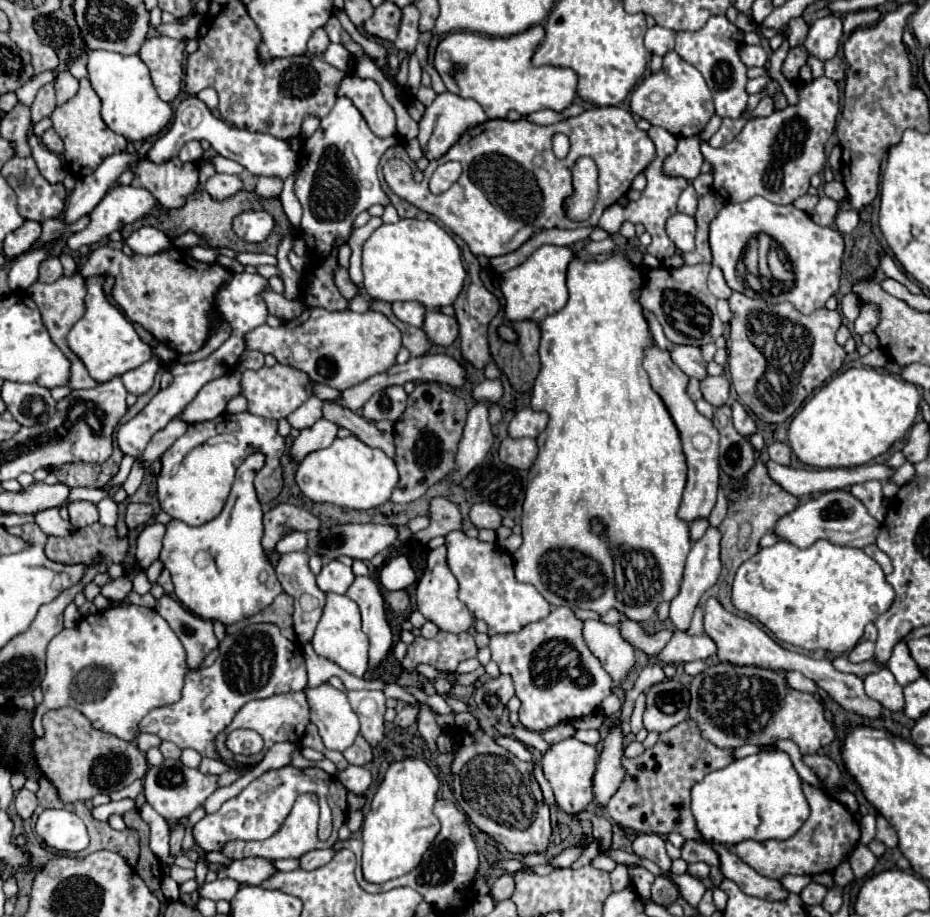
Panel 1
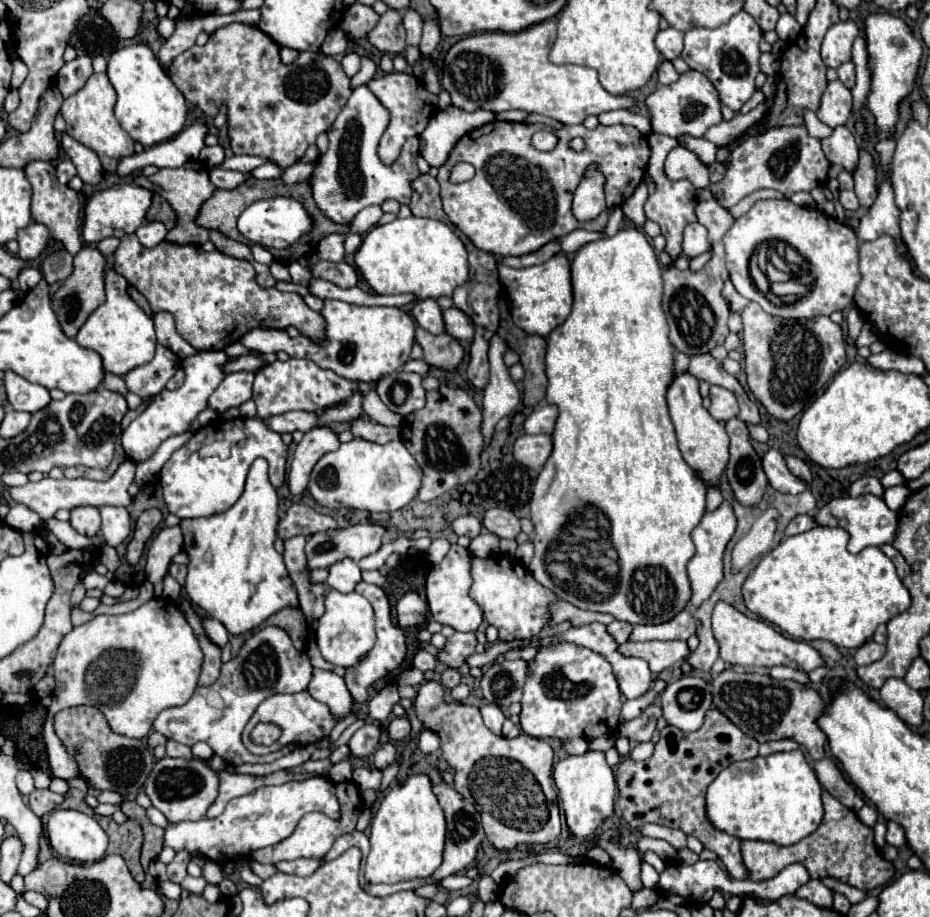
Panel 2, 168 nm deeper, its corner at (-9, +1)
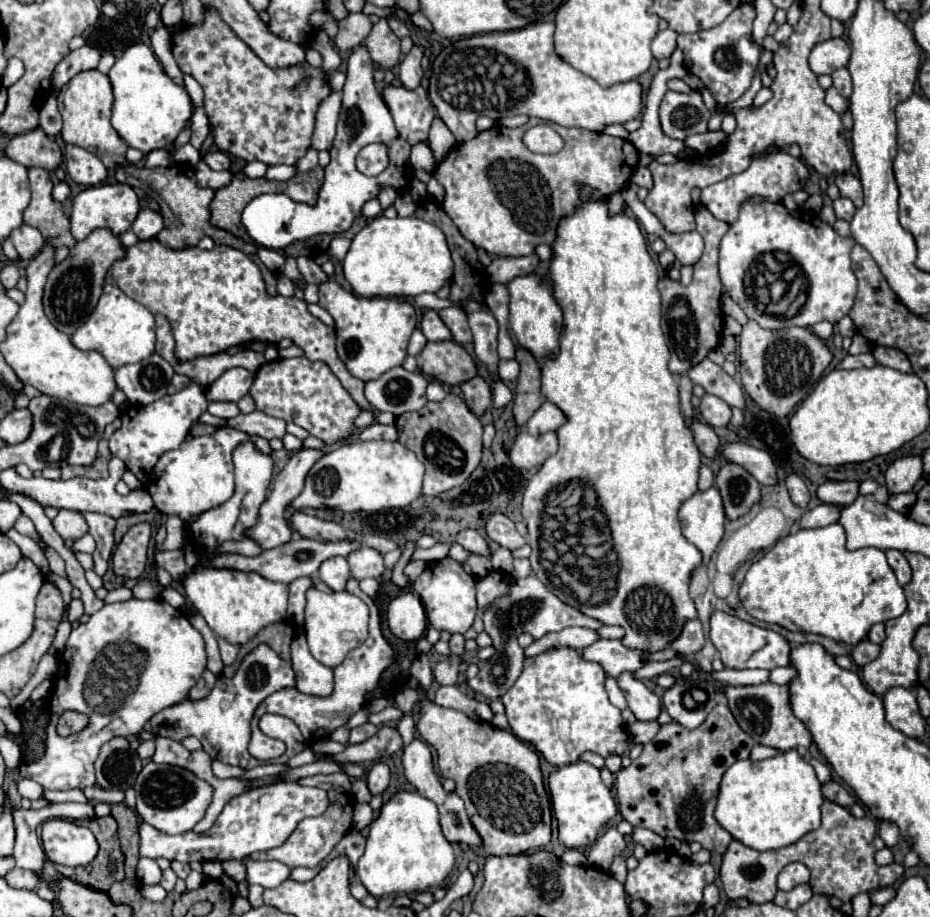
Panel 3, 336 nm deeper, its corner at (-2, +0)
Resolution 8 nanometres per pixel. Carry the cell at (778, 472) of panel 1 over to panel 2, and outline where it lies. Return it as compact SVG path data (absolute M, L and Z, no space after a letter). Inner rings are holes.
M769 449L763 455L763 469L765 469L765 475L769 479L769 485L781 493L803 493L809 489L809 485L803 479L795 477L787 469L783 455L775 449Z

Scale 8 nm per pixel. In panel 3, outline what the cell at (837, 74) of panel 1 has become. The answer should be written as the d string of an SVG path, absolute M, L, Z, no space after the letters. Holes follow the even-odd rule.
M840 68L832 74L832 80L834 80L834 88L844 96L848 98L852 94L852 78L850 78L850 72L848 68Z

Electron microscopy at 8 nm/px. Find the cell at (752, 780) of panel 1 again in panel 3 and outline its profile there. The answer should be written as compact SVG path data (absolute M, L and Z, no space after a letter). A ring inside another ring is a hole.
M796 750L782 752L774 758L752 762L752 760L740 760L732 764L720 784L718 794L718 806L716 806L716 820L722 828L726 828L732 838L740 840L742 844L754 848L754 850L776 850L790 846L798 842L804 834L816 830L820 826L820 806L824 802L822 796L822 784L816 778L816 772L810 762L806 762Z

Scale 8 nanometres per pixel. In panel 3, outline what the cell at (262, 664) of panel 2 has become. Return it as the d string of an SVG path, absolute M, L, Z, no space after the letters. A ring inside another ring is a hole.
M260 644L254 648L240 664L238 672L234 678L218 678L214 690L198 700L184 700L180 704L174 704L170 708L164 708L156 716L152 716L152 732L156 736L166 736L176 742L180 742L186 736L196 736L202 742L202 748L210 754L210 758L220 760L230 766L240 766L244 770L260 766L264 762L256 760L248 752L248 742L250 742L250 720L258 708L258 704L270 696L276 690L282 688L292 688L296 684L292 664L282 660L270 646Z

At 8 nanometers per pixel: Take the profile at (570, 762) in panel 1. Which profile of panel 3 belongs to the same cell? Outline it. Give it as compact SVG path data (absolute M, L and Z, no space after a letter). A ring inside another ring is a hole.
M574 762L558 768L550 774L548 788L552 796L552 810L558 820L560 842L566 848L586 848L594 844L598 838L598 830L602 830L618 812L612 792L600 778L600 770L588 762Z

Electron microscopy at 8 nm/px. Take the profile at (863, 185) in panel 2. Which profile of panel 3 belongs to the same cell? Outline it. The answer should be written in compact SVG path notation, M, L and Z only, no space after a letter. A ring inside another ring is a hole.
M846 174L844 178L836 178L836 186L840 190L840 196L850 198L856 208L862 206L862 184L858 178Z

